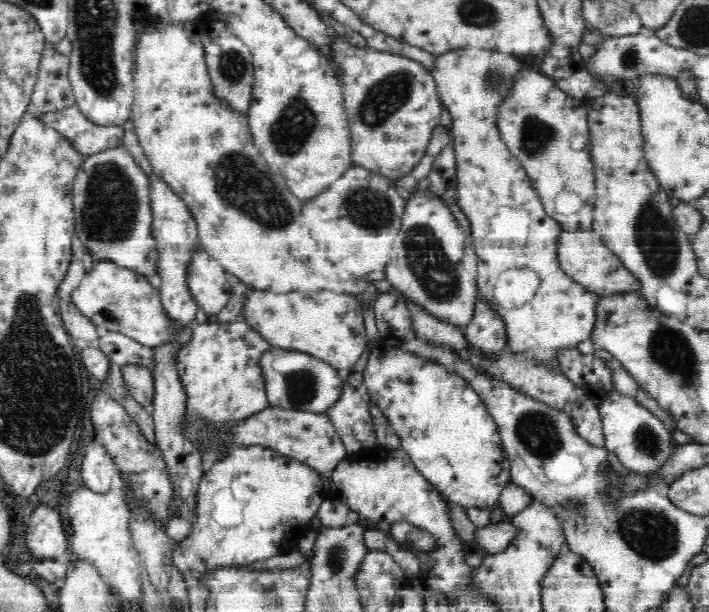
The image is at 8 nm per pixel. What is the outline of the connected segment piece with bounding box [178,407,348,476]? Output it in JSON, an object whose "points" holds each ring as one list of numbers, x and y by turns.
{"points":[[274,407,241,421,215,424,205,416,184,412,182,424,178,427,186,443,200,451,202,456,218,455,218,458,222,459,236,449,264,447,327,476,330,476,342,461,348,460,340,435,328,414,294,412]]}

